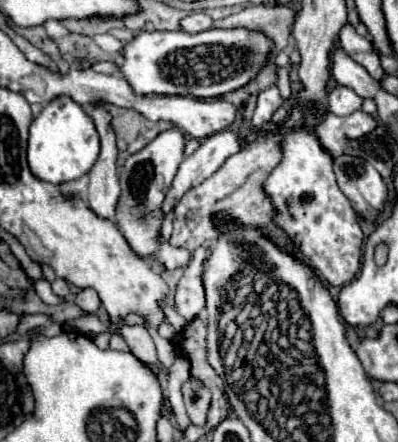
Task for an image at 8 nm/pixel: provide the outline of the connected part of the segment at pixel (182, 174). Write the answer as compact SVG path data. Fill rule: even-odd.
M232 129L206 137L200 143L200 147L180 163L180 169L174 177L168 197L164 199L164 213L168 213L190 187L202 183L206 177L218 171L224 165L224 161L230 155L238 153L240 149L242 149L242 139Z

